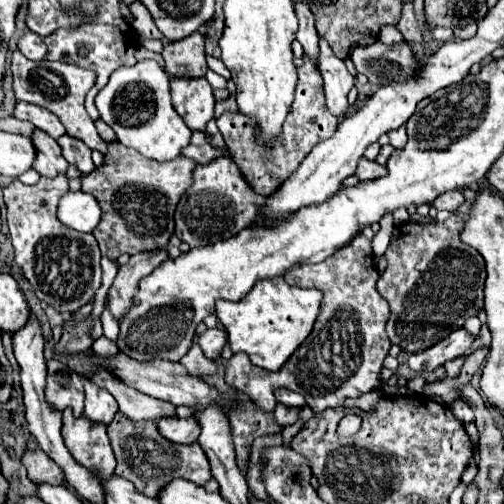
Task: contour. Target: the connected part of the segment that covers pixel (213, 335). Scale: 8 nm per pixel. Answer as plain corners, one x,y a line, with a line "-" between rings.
207,329
197,343
209,359
217,361
221,359
221,351
227,345
227,333
223,329

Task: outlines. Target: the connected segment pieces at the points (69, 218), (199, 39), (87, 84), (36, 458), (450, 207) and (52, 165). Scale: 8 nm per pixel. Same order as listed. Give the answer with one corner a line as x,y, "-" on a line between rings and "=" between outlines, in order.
69,191
59,201
57,217
63,225
85,233
85,231
93,231
97,227
97,223
101,219
101,209
93,195
87,195
83,191
77,191
77,193
=
191,33
181,41
167,43
163,47
165,73
175,77
203,77
207,73
205,61
205,35
=
13,51
11,73
13,73
13,89
15,89
17,101
35,103
35,105
41,105
41,107
53,111
61,119
61,123
65,125
69,135
81,139
87,147
105,153
107,143
99,137
99,133
97,133
97,129
93,125
93,119
85,111
85,95
89,93
89,89
95,83
93,73
89,73
87,69
81,69
81,67
77,67
73,63
47,61
47,59
29,61
19,51
=
37,449
37,451
25,451
25,455
23,455
21,461
27,467
29,479
35,485
43,485
43,483
63,485
65,483
63,469
55,461
51,461
51,457
45,455
41,449
=
453,191
453,193
443,193
441,197
437,197
437,201
433,201
433,207
437,209
447,209
447,211
457,211
459,205
463,205
465,197
461,191
=
37,129
37,133
33,133
31,139
33,139
33,145
37,145
37,161
33,163
33,169
41,177
57,177
67,171
69,163
63,157
61,147
53,137
49,137
45,131

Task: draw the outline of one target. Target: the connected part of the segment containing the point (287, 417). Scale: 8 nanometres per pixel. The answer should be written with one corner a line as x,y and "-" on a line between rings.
277,403
273,415
275,415
275,421
277,421
281,427
285,427
285,425
293,425
293,423
297,421
297,413
299,413
297,407
285,407
285,405

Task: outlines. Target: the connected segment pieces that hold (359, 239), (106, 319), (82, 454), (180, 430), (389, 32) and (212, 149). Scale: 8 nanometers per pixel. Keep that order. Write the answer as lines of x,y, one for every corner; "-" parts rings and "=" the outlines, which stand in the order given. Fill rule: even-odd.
357,235
345,249
341,261
337,255
325,259
317,265
301,265
291,269
285,275
289,285
299,287
315,287
323,291
321,301
321,315
315,321
313,333
301,343
297,353
289,357
289,361
277,373
269,373
261,367
255,367
245,353
233,355
227,361
225,381
231,389
241,391
251,399
251,403
261,409
263,413
273,411
273,391
277,387
295,389
305,395
307,405
315,411
325,411
329,407
341,407
345,397
361,397
381,385
381,367
383,359
389,353
389,339
385,333
385,325
389,321
389,303
379,295
375,283
379,279
379,271
373,263
371,241
363,235
-
351,251
351,257
349,257
-
325,339
331,341
345,341
345,343
323,343
=
107,296
105,298
105,310
101,315
101,322
104,335
111,341
116,341
119,333
119,325
115,321
112,313
107,309
=
63,409
61,435
71,455
87,469
93,469
93,465
97,465
101,473
115,471
117,459
115,459
105,423
91,421
85,415
75,417
69,409
=
193,417
189,419
161,419
157,421
157,429
159,433
169,439
171,443
179,443
179,445
193,445
199,437
197,433
197,421
193,421
=
387,25
379,31
378,40
387,45
394,45
403,42
404,38
395,26
=
193,131
193,137
191,137
189,147
185,147
181,155
191,157
191,159
195,159
197,163
209,163
209,161
213,161
213,159
217,159
217,157
229,157
229,159
233,157
229,149
211,145
209,135
207,135
205,131

